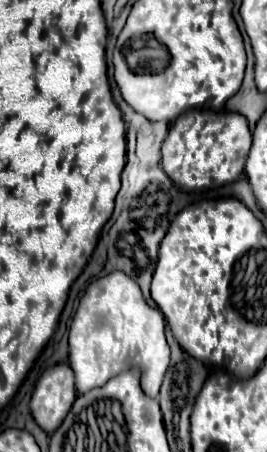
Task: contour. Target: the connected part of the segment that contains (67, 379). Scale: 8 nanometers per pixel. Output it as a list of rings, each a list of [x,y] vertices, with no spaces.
[[[55,364],[47,368],[35,384],[31,396],[31,414],[47,434],[53,434],[63,422],[63,416],[67,416],[71,410],[75,398],[77,392],[71,368],[67,364]]]

